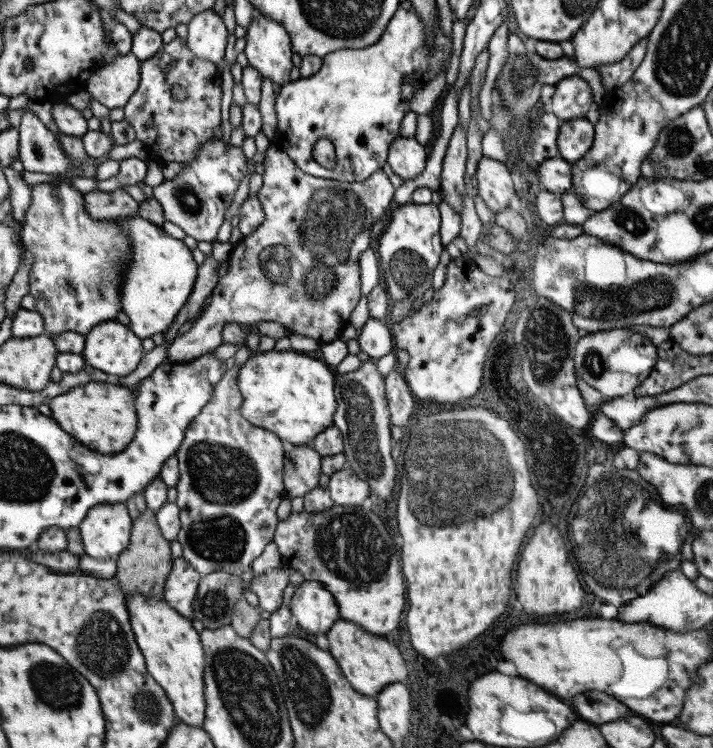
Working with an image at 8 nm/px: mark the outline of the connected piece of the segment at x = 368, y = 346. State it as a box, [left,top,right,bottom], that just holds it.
[356,318,394,359]

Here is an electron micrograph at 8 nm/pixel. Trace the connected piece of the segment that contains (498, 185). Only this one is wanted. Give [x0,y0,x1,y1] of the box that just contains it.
[474,156,518,214]

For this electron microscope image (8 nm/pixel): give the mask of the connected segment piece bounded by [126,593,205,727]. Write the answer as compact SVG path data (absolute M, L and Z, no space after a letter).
M137 593L126 598L126 609L129 613L128 621L134 634L135 643L145 660L147 673L165 691L165 696L173 708L174 716L185 724L201 727L205 716L202 687L204 657L199 635L191 627L192 620L173 610L162 598L153 601Z

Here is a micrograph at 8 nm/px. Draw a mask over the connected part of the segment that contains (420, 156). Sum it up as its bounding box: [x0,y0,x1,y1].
[386,137,426,182]

